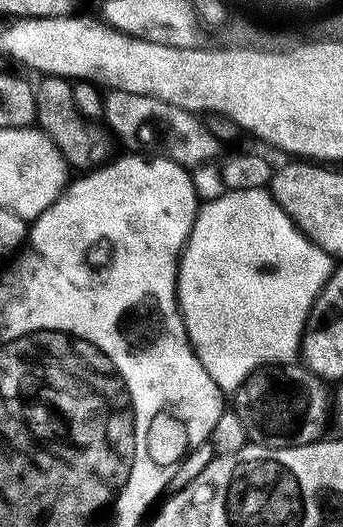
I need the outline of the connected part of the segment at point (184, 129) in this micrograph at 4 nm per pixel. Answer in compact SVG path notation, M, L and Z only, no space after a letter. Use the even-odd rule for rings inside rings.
M110 91L103 100L103 120L108 131L120 143L122 140L125 144L135 143L137 135L151 135L154 128L158 138L161 139L162 146L165 147L164 155L190 170L208 165L217 156L219 141L204 124L202 117L196 112L188 112L186 108L171 106L159 98L130 92Z

